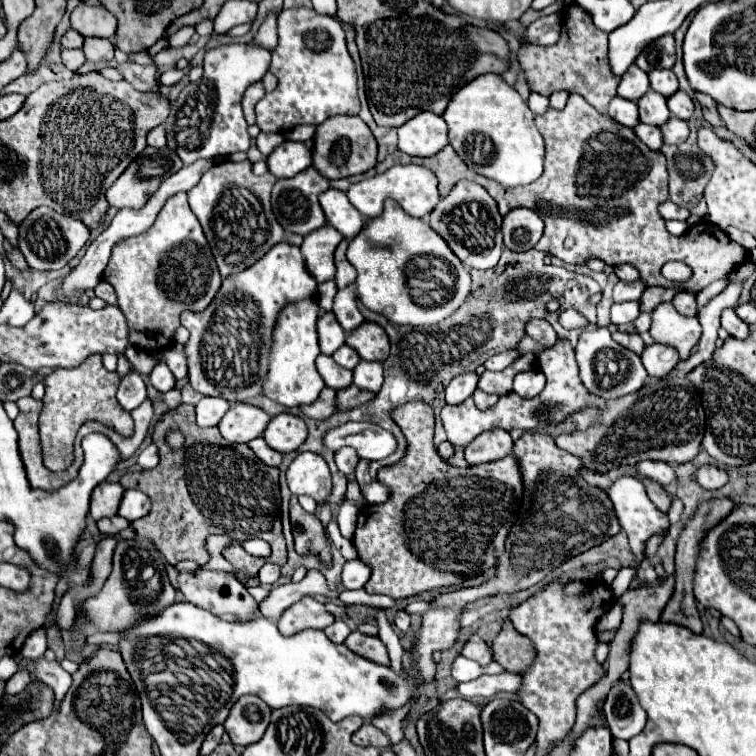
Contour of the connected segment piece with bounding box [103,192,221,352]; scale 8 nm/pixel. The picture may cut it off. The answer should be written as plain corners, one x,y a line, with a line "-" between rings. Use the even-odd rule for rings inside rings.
187,192
171,196
147,232
125,238
113,246
103,280
115,288
119,308
127,318
129,330
133,334
145,334
153,342
149,346
133,344
145,352
147,348
167,348
173,342
181,312
199,312
209,306
221,286
221,274
209,252
201,224
187,204
-
177,246
181,246
179,252
175,252

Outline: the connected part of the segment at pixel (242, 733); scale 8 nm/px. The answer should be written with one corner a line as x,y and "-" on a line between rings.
241,696
223,722
235,746
249,746
261,740
271,720
271,708
257,696

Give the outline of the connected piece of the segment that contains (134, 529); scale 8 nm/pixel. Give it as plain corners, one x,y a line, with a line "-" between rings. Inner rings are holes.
181,404
169,412
165,412
161,416
161,420
157,420
157,424
153,426
153,444
159,448
161,460
153,470
143,470
143,472
127,472
121,476
121,484
125,490
133,488
133,490
141,490
149,496
153,508
147,516
143,516
141,520
131,522
129,526
129,538
139,538
139,540
151,540
155,544
155,548
167,558
169,564
177,564
179,560
193,560
197,564
207,564
209,562
209,554
205,550
205,538
209,534
227,534
233,538
249,538
249,536
259,536
263,540
269,540
273,536
273,540
269,540
271,544
271,556
265,558
255,558
251,554
247,554
241,546
229,546
223,550
225,560
229,560
235,568
237,578
245,584
245,580
249,578
257,578
259,568
265,562
273,562
283,566
287,562
287,548
285,548
285,540
281,532
281,496
275,488
275,480
279,480
279,470
271,468
267,464
263,464
253,450
247,444
231,444
227,442
221,434
219,428
199,428
195,422
195,408
189,404
-
169,428
179,428
185,434
185,446
181,450
171,452
169,446
165,444
165,432

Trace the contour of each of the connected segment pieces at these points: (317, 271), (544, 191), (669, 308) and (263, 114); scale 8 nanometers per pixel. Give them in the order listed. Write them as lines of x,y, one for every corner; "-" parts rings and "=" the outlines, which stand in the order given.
329,224
309,232
303,238
301,254
303,254
305,266
319,284
335,278
333,252
341,240
343,240
343,236
=
569,94
567,106
563,110
555,110
555,108
549,106
547,112
535,116
535,126
541,132
541,136
545,138
545,172
541,174
539,180
535,180
535,182
531,182
527,186
503,188
501,184
497,184
497,182
469,170
465,166
465,162
453,152
451,146
445,146
443,150
439,150
431,158
413,158
413,156
407,156
403,152
395,150
383,162
379,162
375,166
375,172
385,172
387,168
391,168
395,164
419,164
419,166
425,166
437,176
441,196
447,196
451,192
451,188
455,186
455,182
459,182
463,178
473,180
473,182
481,184
495,198
495,202
499,204
501,216
505,216
509,212
509,208
525,206
525,208
531,208
533,212
537,212
543,218
545,236
541,236
541,240
537,242
537,250
549,252
549,254
557,256
559,260
563,260
565,264
575,264
575,266
585,266
589,262
589,258
599,258
609,266
631,264
631,266
635,266
639,270
639,274
641,274
641,278
645,280
647,286
663,286
663,288
673,286
673,282
669,282
661,274
663,264
669,262
669,260
681,260
693,270
693,276
685,286
689,292
699,292
705,286
709,286
711,282
723,280
739,264
743,264
747,260
747,250
741,244
733,242
721,228
717,228
711,222
699,222
681,236
669,234
667,228
665,228
663,216
659,214
659,204
667,200
665,156
661,152
649,150
633,134
633,130
617,124
609,114
597,112
591,104
587,104
585,98
581,98
577,94
=
665,302
653,310
653,322
649,332
655,342
673,346
679,352
681,360
685,360
689,358
691,348
697,346
701,338
701,324
697,318
681,316
671,302
=
289,8
279,14
279,44
273,52
271,74
277,76
277,88
271,94
265,94
255,106
257,126
265,132
287,132
299,124
319,126
325,118
335,114
357,114
357,76
353,60
345,46
345,32
337,18
321,16
309,8

